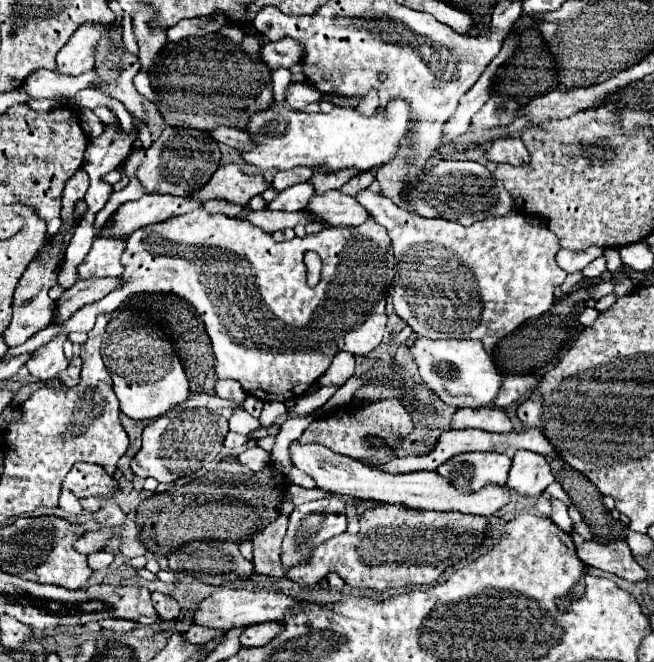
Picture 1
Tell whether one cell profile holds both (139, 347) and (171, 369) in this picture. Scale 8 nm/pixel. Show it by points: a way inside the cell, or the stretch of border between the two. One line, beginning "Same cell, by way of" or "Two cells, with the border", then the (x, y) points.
Same cell, by way of (154, 354)

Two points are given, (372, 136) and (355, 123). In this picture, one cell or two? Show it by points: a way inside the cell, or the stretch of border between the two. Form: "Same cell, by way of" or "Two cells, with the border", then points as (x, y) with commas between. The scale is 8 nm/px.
Same cell, by way of (367, 129)

